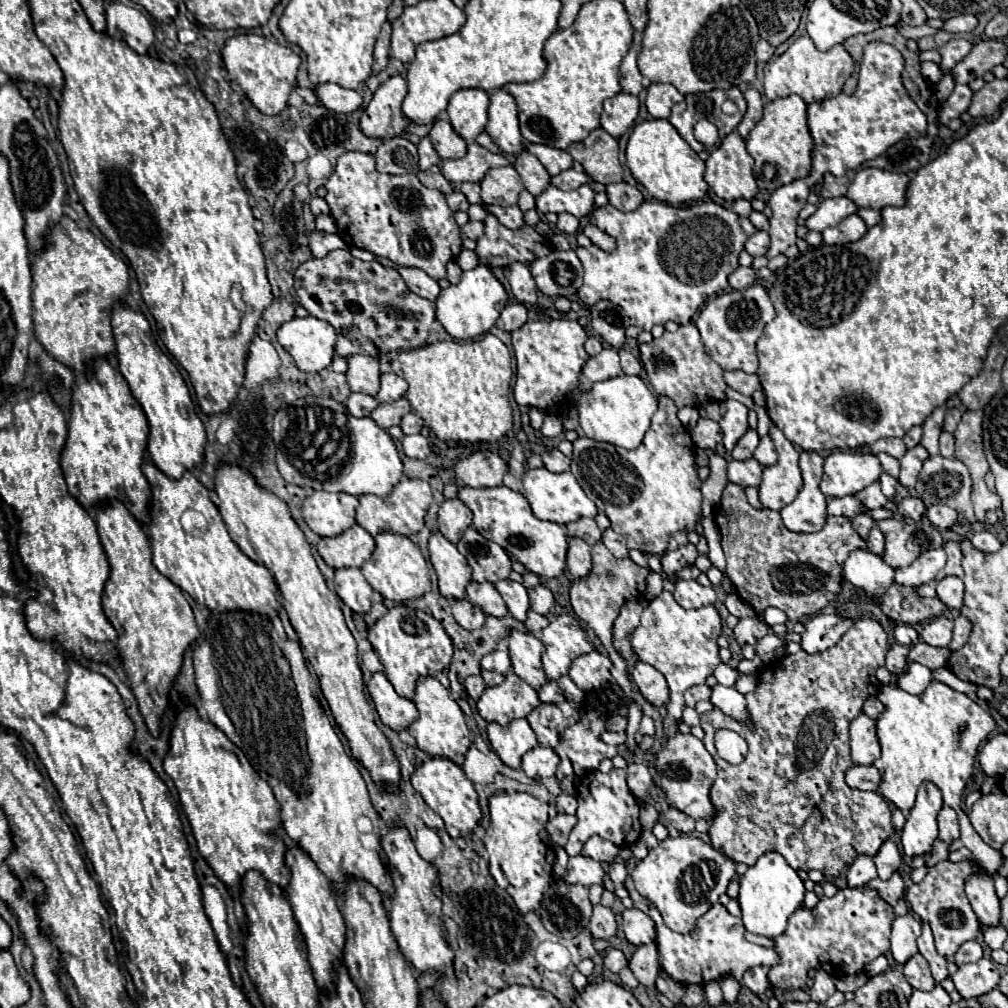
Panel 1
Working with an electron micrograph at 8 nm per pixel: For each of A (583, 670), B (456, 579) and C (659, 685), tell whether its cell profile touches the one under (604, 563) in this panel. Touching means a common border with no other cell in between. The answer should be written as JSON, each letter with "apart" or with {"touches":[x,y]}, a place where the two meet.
{"A":{"touches":[611,668]},"B":"apart","C":{"touches":[633,683]}}

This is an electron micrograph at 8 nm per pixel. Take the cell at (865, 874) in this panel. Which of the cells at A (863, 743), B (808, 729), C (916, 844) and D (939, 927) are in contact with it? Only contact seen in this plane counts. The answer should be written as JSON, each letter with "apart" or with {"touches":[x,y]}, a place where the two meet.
{"A":"apart","B":{"touches":[857,857]},"C":"apart","D":"apart"}

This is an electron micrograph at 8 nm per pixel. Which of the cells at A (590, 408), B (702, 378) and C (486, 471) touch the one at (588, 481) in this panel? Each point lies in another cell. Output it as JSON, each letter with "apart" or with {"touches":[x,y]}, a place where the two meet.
{"A":{"touches":[621,446]},"B":{"touches":[670,399]},"C":"apart"}

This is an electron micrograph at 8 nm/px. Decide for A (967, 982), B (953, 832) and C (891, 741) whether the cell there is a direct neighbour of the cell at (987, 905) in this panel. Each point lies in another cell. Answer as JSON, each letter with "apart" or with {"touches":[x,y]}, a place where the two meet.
{"A":"apart","B":"apart","C":{"touches":[986,871]}}

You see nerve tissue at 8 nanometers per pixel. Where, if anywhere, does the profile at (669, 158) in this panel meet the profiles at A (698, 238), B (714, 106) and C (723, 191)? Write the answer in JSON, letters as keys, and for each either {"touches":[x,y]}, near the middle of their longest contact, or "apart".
{"A":{"touches":[679,205]},"B":{"touches":[681,136]},"C":{"touches":[705,178]}}

